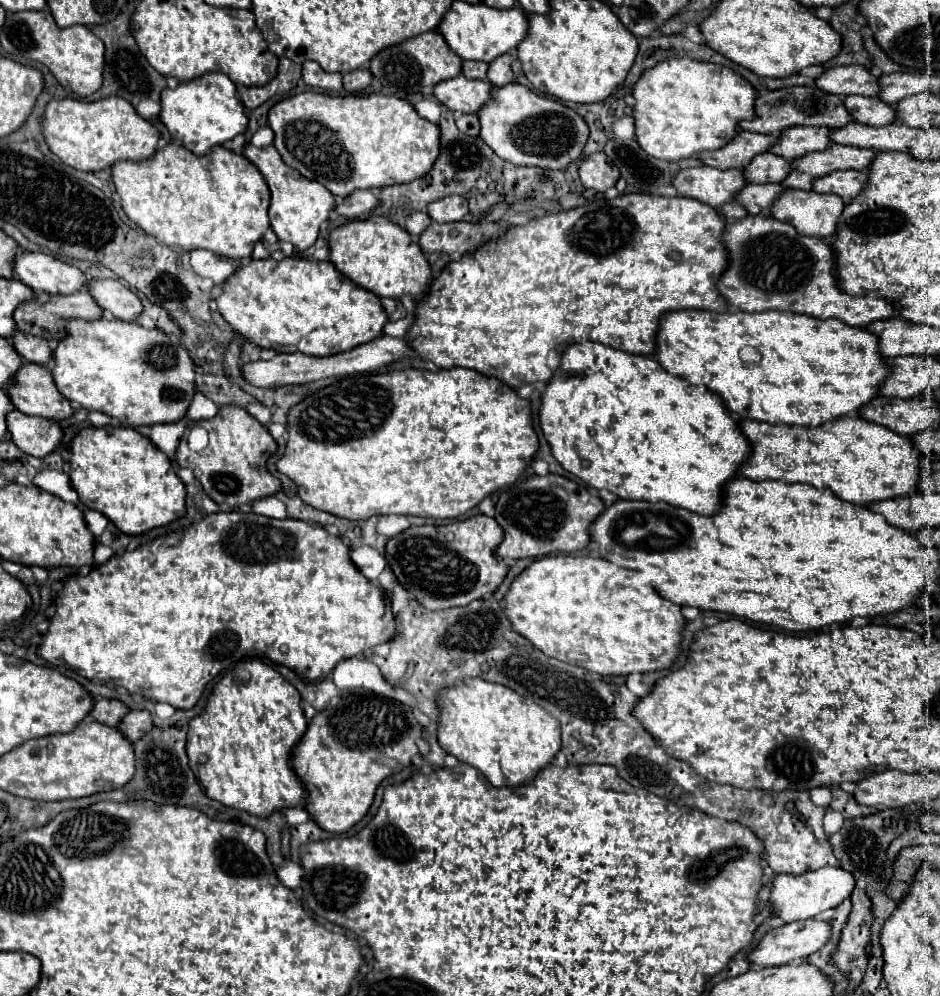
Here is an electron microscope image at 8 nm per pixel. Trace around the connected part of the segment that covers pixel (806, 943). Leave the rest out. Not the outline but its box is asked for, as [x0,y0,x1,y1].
[748,919,832,965]

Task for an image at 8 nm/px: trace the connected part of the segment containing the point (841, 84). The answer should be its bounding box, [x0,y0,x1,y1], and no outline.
[816,65,880,95]

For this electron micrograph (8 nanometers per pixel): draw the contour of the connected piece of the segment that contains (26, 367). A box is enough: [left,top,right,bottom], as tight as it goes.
[6,363,74,421]

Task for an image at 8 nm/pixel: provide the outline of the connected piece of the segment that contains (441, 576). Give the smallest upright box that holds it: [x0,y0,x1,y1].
[386,515,508,609]

